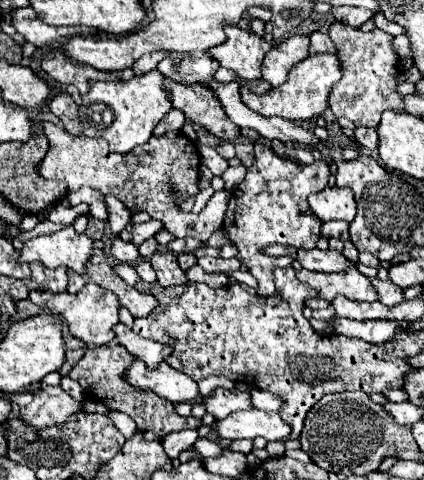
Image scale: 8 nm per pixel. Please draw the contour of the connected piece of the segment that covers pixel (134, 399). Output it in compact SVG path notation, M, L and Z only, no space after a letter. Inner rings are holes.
M116 344L116 346L100 346L100 348L96 346L96 348L88 348L86 350L84 358L72 368L72 372L68 376L82 386L84 394L86 392L92 394L92 398L104 402L110 410L118 410L118 412L128 414L136 422L140 432L154 432L154 436L158 440L162 440L170 432L199 428L202 425L201 419L193 416L182 417L174 410L172 402L160 398L152 390L144 392L144 390L138 390L138 388L134 388L132 384L126 382L124 374L134 364L134 360L136 360L136 356L132 356L120 344Z

